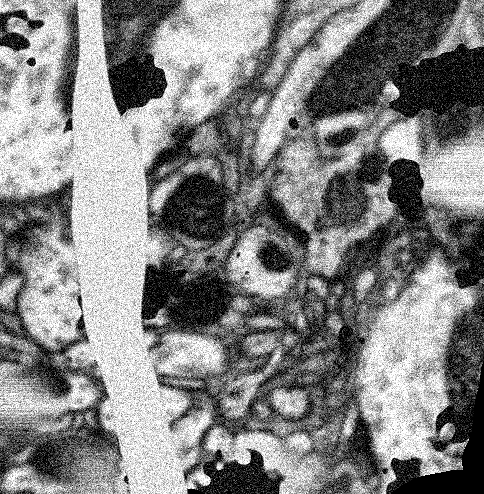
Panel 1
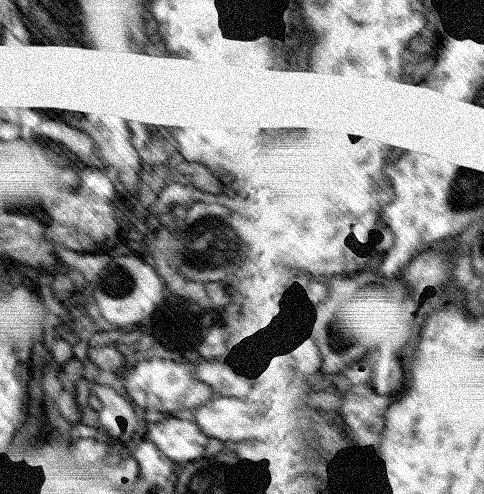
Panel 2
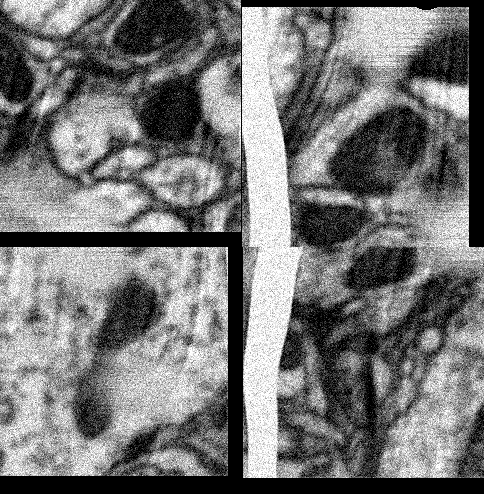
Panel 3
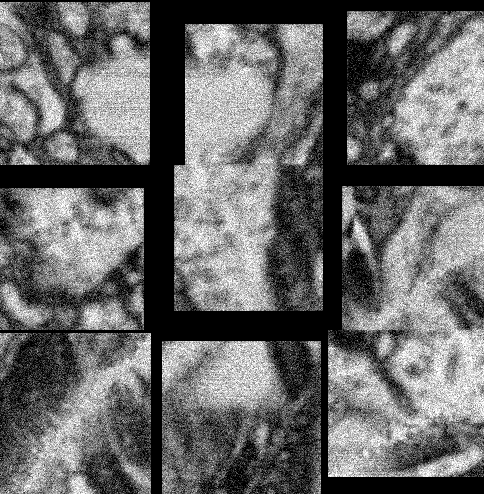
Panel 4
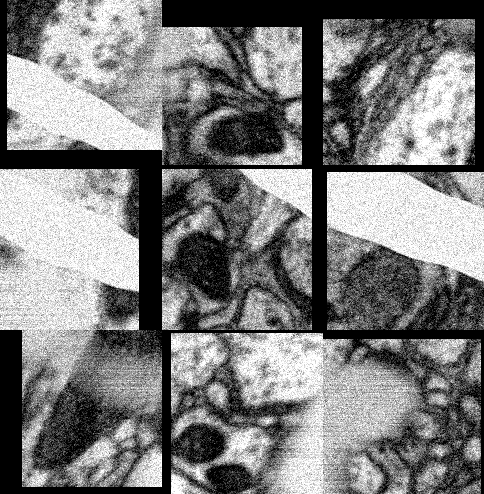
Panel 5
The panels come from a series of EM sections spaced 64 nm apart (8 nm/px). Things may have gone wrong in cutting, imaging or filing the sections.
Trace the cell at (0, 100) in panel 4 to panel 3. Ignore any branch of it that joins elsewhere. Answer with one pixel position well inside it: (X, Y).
(179, 180)

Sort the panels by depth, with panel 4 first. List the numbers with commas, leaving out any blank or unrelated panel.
4, 5, 1, 2, 3

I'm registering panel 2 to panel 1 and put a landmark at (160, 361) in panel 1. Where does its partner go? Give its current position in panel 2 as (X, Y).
(195, 395)

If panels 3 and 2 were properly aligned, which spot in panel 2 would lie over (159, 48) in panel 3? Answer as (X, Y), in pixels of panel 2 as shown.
(203, 265)

